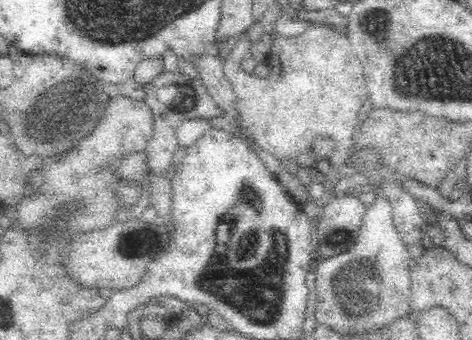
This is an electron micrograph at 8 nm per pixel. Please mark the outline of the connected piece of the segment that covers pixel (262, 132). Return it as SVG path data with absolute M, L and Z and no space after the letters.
M313 25L301 35L276 35L272 40L268 65L276 71L271 71L271 75L257 78L252 73L245 73L239 69L239 57L233 57L233 61L227 61L222 66L224 77L233 90L231 109L236 122L233 127L242 132L260 154L271 154L288 165L294 156L309 148L315 133L331 135L339 145L343 145L345 139L351 137L359 119L359 109L367 97L367 87L359 87L365 85L363 69L353 55L346 33L325 25Z

